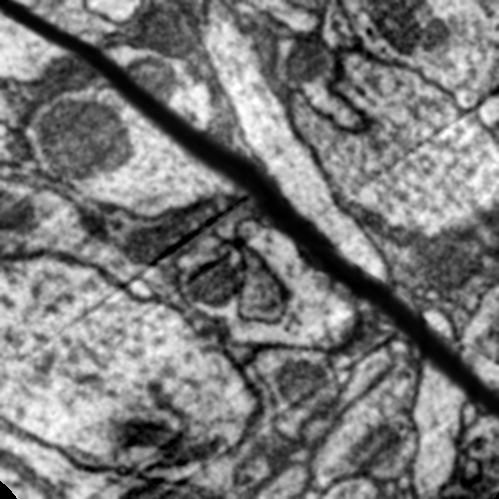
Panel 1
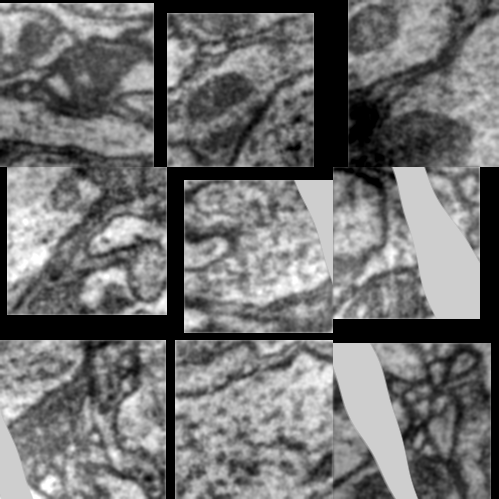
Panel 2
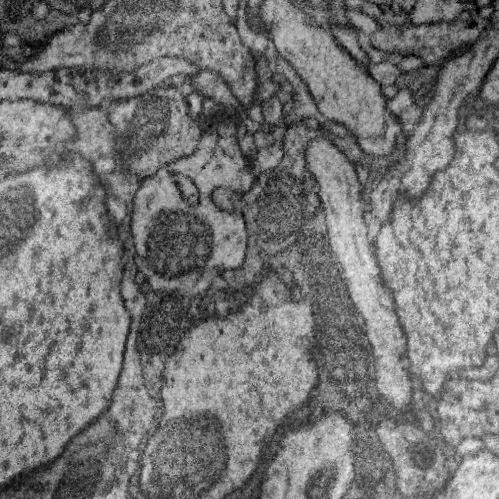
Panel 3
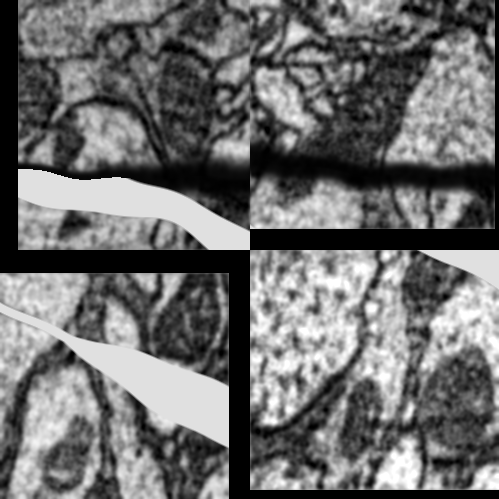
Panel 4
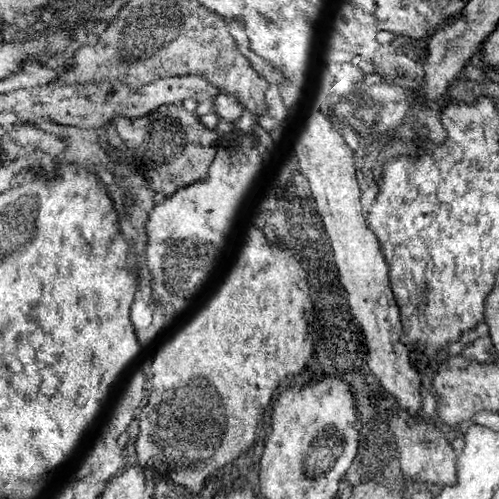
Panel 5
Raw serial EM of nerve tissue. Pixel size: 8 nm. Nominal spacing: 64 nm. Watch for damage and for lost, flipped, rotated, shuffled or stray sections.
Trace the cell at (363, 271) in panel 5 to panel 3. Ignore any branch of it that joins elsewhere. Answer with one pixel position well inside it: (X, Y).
(339, 190)

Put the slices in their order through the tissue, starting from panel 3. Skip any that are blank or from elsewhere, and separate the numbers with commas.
3, 5, 1, 2, 4

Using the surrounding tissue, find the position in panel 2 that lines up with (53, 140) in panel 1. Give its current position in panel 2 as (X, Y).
(195, 21)

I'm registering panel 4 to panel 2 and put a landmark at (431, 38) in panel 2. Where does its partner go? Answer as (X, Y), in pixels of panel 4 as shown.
(43, 416)

